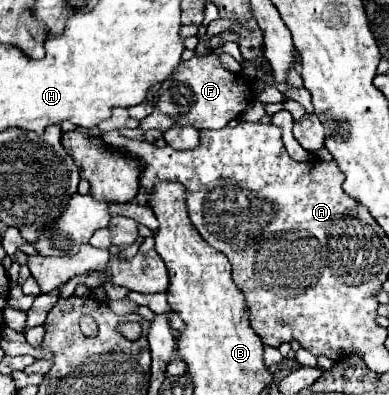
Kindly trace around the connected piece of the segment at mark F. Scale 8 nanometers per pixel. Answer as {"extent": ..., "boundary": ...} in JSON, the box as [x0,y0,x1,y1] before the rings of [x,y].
{"extent":[140,52,248,130],"boundary":[[[212,52],[208,56],[194,56],[188,62],[182,62],[176,72],[162,82],[158,90],[158,102],[154,112],[140,122],[142,130],[168,130],[172,126],[194,126],[198,130],[204,128],[224,128],[232,118],[238,118],[248,106],[248,88],[238,80],[236,74],[222,68],[218,54]]]}

